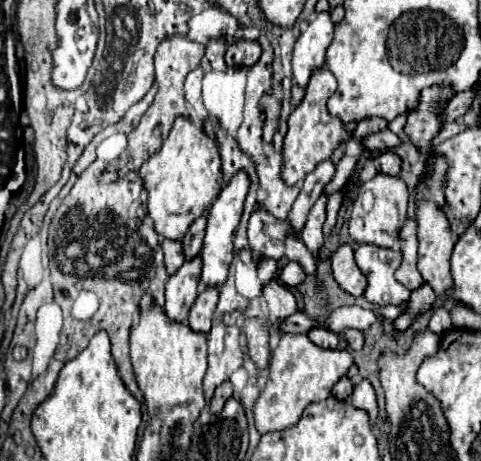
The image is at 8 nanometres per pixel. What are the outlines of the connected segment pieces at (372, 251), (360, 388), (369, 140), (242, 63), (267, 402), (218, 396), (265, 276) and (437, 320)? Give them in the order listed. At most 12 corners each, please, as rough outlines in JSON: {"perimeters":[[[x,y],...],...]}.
{"perimeters":[[[360,245],[356,265],[368,277],[364,297],[402,305],[410,291],[396,281],[400,251]],[[368,379],[354,387],[350,401],[378,417],[376,391]],[[390,129],[360,141],[368,151],[394,149],[400,139]],[[238,41],[226,51],[228,67],[252,67],[258,41]],[[284,335],[254,405],[260,433],[298,423],[354,363]],[[232,383],[216,387],[210,411],[218,415],[232,397]],[[262,257],[258,279],[268,283],[276,275],[276,259]],[[438,309],[428,325],[428,331],[444,335],[452,329],[450,313]]]}

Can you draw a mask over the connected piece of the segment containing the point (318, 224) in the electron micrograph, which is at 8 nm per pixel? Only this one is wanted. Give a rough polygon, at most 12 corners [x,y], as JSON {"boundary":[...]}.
{"boundary":[[322,195],[308,215],[302,239],[318,261],[324,245],[326,195]]}

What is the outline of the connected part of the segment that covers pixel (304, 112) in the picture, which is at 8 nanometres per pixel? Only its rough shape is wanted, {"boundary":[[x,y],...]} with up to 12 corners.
{"boundary":[[312,75],[284,135],[282,179],[296,185],[352,139],[326,103],[336,79]]}

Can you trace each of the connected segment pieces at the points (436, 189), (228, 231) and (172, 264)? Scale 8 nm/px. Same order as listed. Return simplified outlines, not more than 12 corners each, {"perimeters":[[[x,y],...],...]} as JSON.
{"perimeters":[[[444,159],[418,183],[418,271],[444,295],[456,243],[446,215]],[[236,173],[208,211],[202,287],[222,287],[250,179]],[[164,239],[166,273],[174,273],[186,261],[180,241]]]}

